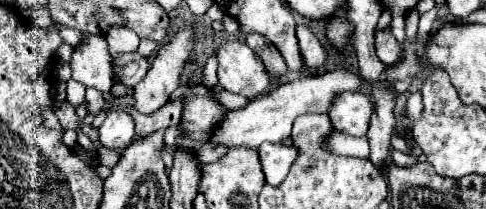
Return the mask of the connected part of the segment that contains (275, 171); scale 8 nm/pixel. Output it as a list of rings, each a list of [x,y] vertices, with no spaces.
[[[263,144],[259,146],[259,158],[261,158],[261,166],[265,172],[265,180],[271,186],[279,186],[289,168],[291,162],[295,160],[297,150],[293,146],[285,146],[285,144]]]

